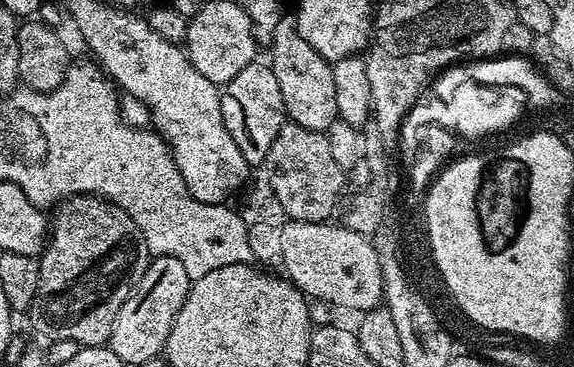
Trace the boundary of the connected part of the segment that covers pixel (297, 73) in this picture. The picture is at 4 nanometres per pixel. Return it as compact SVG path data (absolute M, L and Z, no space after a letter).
M287 16L280 20L280 24L274 29L269 42L270 54L274 57L272 65L276 72L276 80L280 84L280 96L284 96L284 108L286 109L287 119L300 124L300 128L323 132L329 130L330 125L338 118L336 84L332 81L333 65L326 62L324 56L320 56L320 52L316 52L316 48L312 48L312 44L308 44L308 40L304 40L304 36L300 36L298 23L293 17Z

